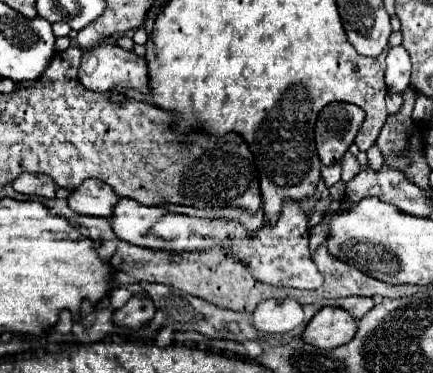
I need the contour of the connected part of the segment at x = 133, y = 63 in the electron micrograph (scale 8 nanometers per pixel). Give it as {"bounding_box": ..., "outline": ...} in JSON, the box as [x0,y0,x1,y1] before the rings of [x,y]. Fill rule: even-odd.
{"bounding_box":[78,44,150,98],"outline":[[[102,44],[90,50],[84,50],[82,62],[78,68],[78,80],[82,82],[84,88],[94,90],[94,92],[108,92],[112,88],[126,90],[134,96],[146,96],[150,98],[150,84],[148,84],[148,66],[144,56],[136,56],[134,52],[122,50],[120,46],[110,46]]]}

